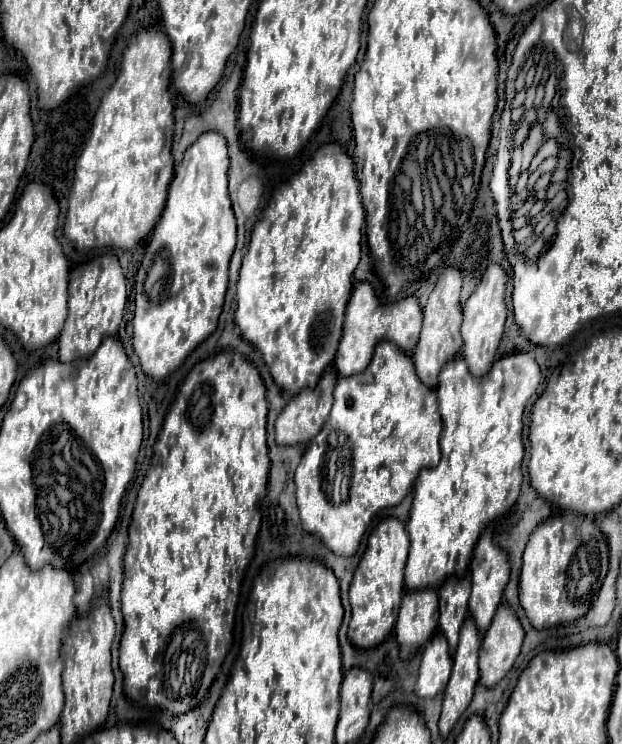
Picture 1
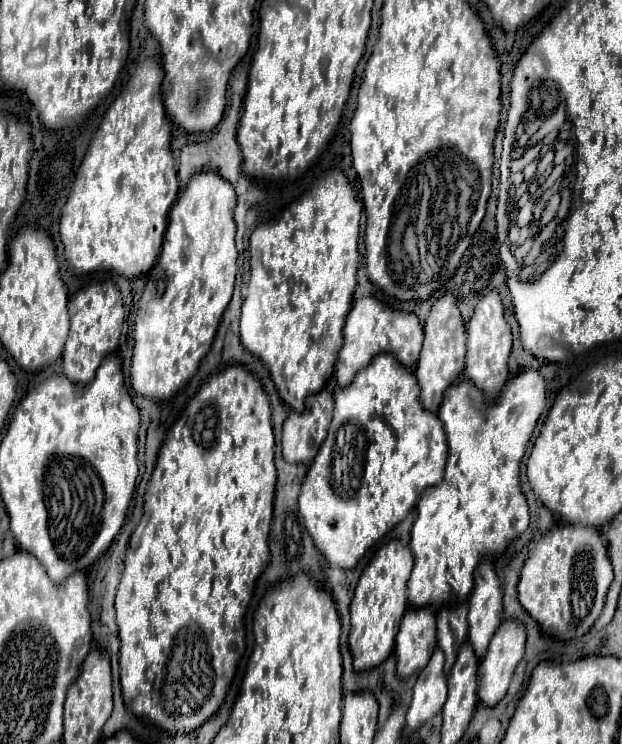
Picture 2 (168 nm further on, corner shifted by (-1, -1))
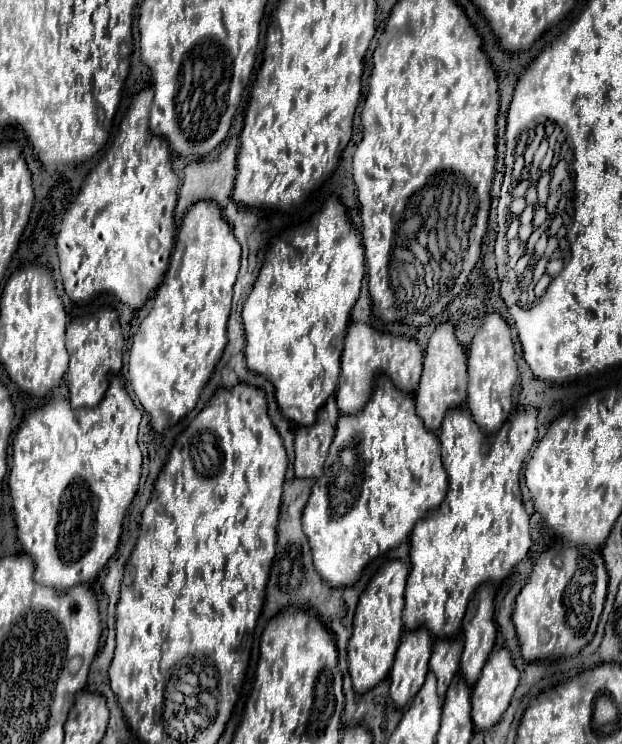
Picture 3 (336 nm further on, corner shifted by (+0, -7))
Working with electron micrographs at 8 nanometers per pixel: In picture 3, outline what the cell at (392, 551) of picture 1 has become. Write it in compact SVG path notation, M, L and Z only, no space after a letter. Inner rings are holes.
M392 560L368 582L366 590L358 600L354 614L354 634L348 644L348 670L356 694L372 690L378 682L382 682L388 676L392 668L394 652L398 648L398 640L404 630L402 610L404 610L404 590L408 576L410 576L410 564L404 560Z

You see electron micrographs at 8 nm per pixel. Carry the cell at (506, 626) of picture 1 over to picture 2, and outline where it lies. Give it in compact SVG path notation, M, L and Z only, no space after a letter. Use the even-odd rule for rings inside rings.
M507 620L505 624L499 626L499 630L495 632L495 636L489 644L489 650L487 650L485 658L479 662L479 688L477 688L477 694L479 694L479 704L481 706L491 708L507 694L509 682L513 678L513 672L515 672L519 660L523 658L523 652L525 652L525 628L517 620Z

